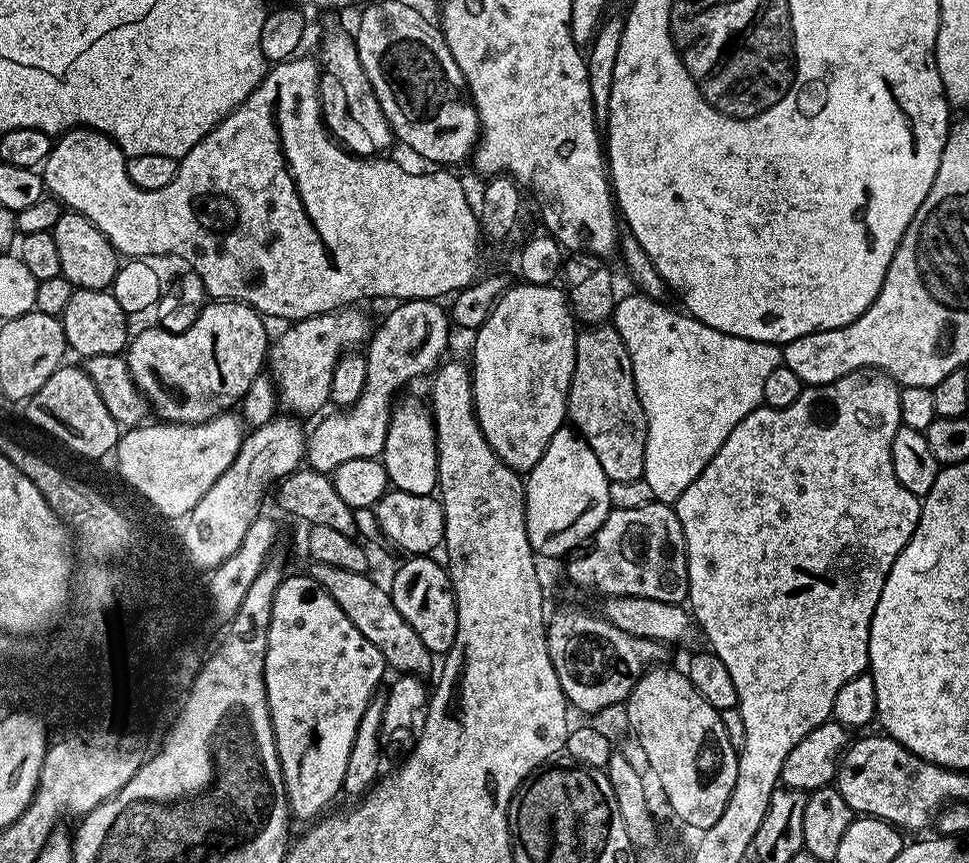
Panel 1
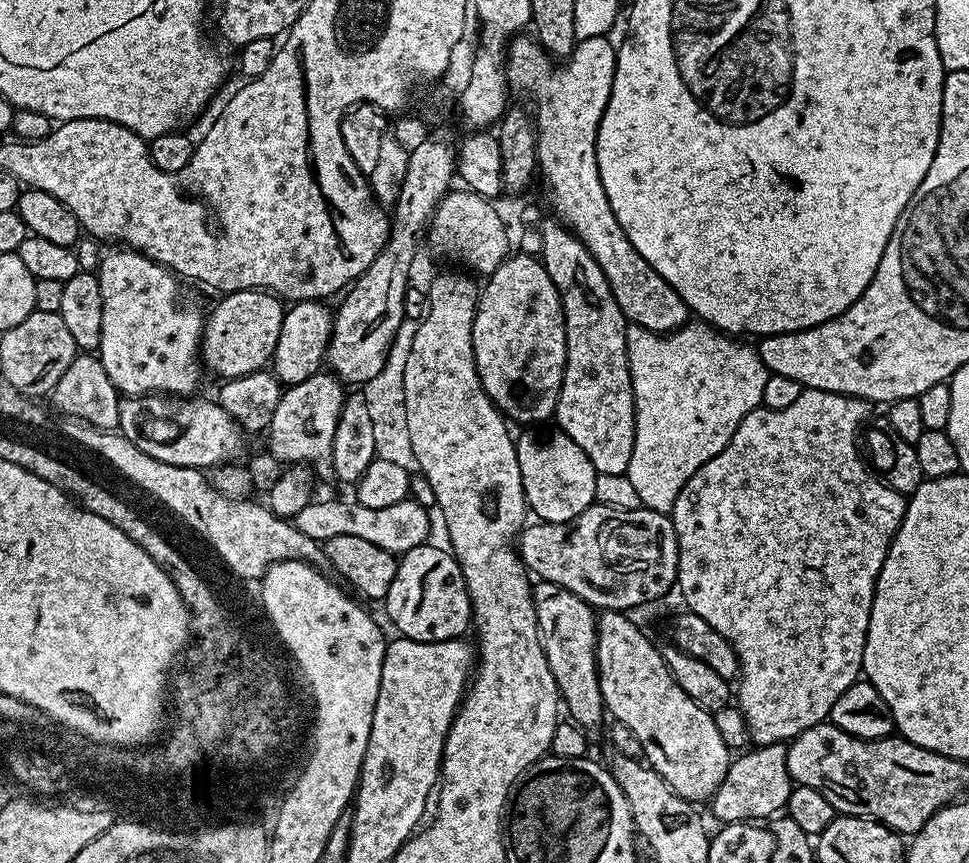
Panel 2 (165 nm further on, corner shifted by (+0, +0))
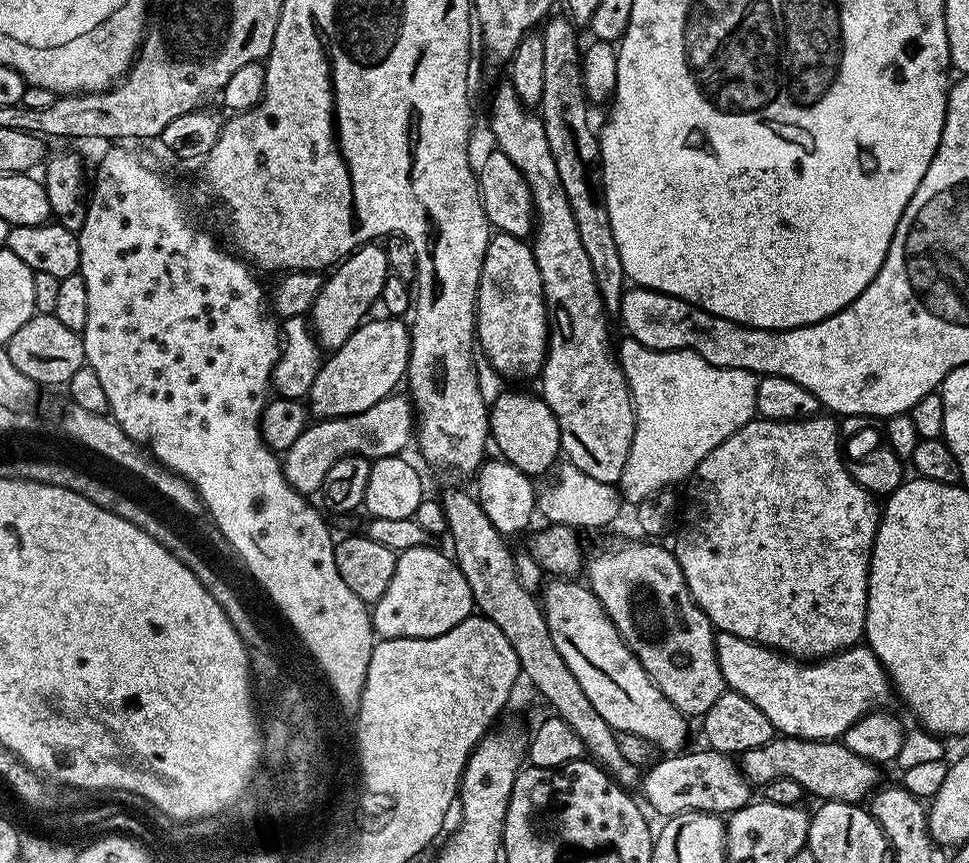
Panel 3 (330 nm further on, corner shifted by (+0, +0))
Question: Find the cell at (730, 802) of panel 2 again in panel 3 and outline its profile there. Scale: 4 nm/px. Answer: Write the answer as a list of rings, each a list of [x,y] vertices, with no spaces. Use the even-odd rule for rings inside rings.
[[[681,751],[679,754],[668,754],[657,759],[643,773],[644,796],[648,799],[647,807],[660,815],[660,818],[677,816],[683,812],[715,812],[731,814],[739,808],[745,808],[750,803],[750,785],[740,765],[733,757],[725,756],[723,752]]]

